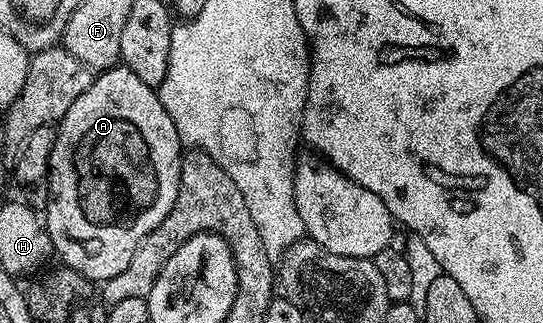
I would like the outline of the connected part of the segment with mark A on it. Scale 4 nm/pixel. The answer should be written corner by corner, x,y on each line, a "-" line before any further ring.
116,65
98,72
95,79
69,105
69,113
57,124
51,154
49,198
45,226
52,239
54,254
90,281
106,281
117,277
141,241
173,209
181,177
181,144
169,113
159,100
159,92
145,85
137,73

